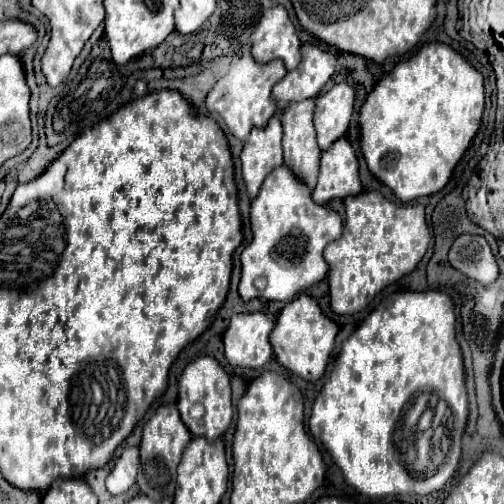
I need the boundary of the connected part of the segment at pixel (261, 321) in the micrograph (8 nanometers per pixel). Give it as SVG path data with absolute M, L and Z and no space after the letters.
M264 312L236 314L224 334L224 354L234 366L260 368L272 358L270 332L274 318Z

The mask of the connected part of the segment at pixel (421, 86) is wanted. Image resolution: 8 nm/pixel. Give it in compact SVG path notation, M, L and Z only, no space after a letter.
M446 44L422 46L416 56L396 64L390 74L378 80L360 108L360 144L368 170L402 202L414 202L440 192L478 134L484 106L484 78L478 70Z

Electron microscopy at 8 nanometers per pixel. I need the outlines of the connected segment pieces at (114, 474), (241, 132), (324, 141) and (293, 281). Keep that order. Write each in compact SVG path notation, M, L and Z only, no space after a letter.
M126 448L122 452L122 456L116 460L114 470L110 472L110 476L106 478L106 488L110 494L124 494L128 492L134 484L136 484L136 474L138 474L138 466L140 466L140 456L138 456L138 448Z
M250 52L238 54L230 62L230 70L226 76L222 76L214 88L206 96L206 106L210 112L220 114L220 118L226 122L228 130L238 138L238 140L248 140L248 134L254 126L264 126L276 112L278 104L272 98L272 86L286 74L286 68L278 64L278 60L270 60L268 64L256 62Z
M340 82L330 92L318 96L314 126L318 132L318 146L322 150L328 150L334 140L346 134L354 114L354 102L356 88L346 82Z
M282 164L264 180L258 198L250 208L250 222L254 240L242 250L242 280L240 296L244 300L262 298L290 302L300 292L320 282L328 274L328 262L322 256L322 250L332 240L338 240L342 234L342 220L330 208L312 202L312 190L302 184L302 180Z

